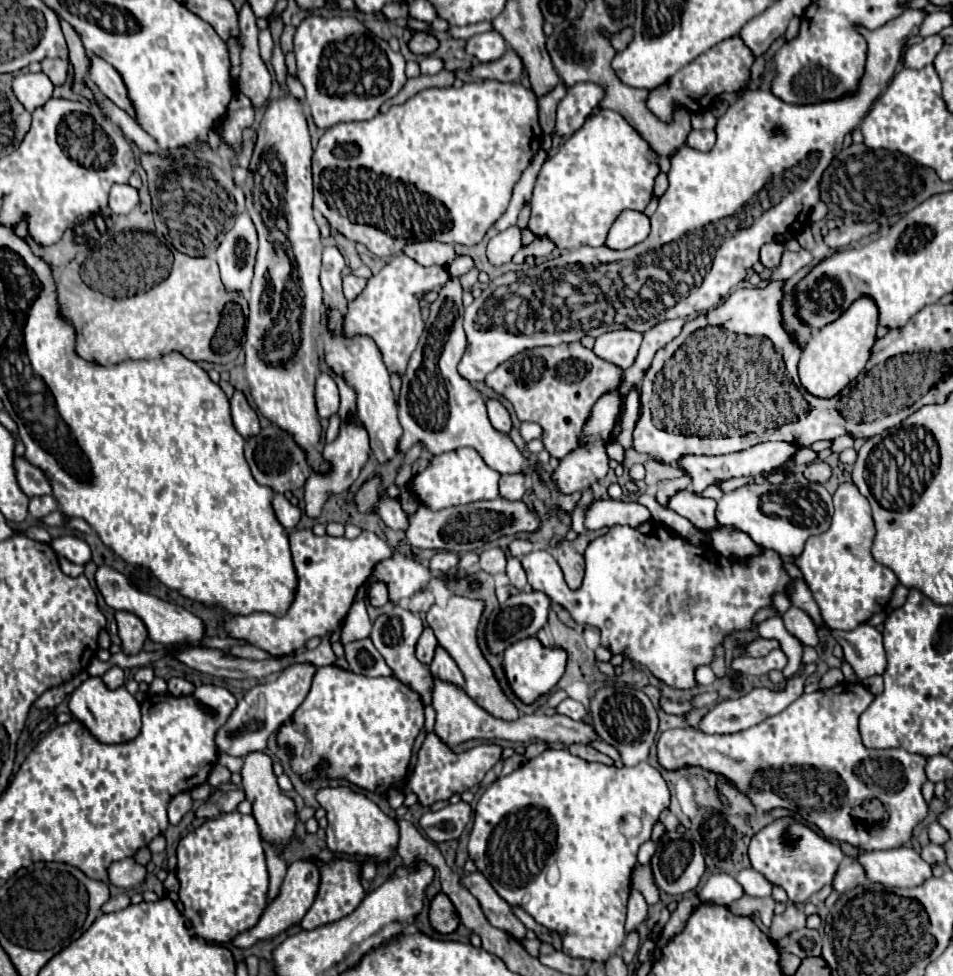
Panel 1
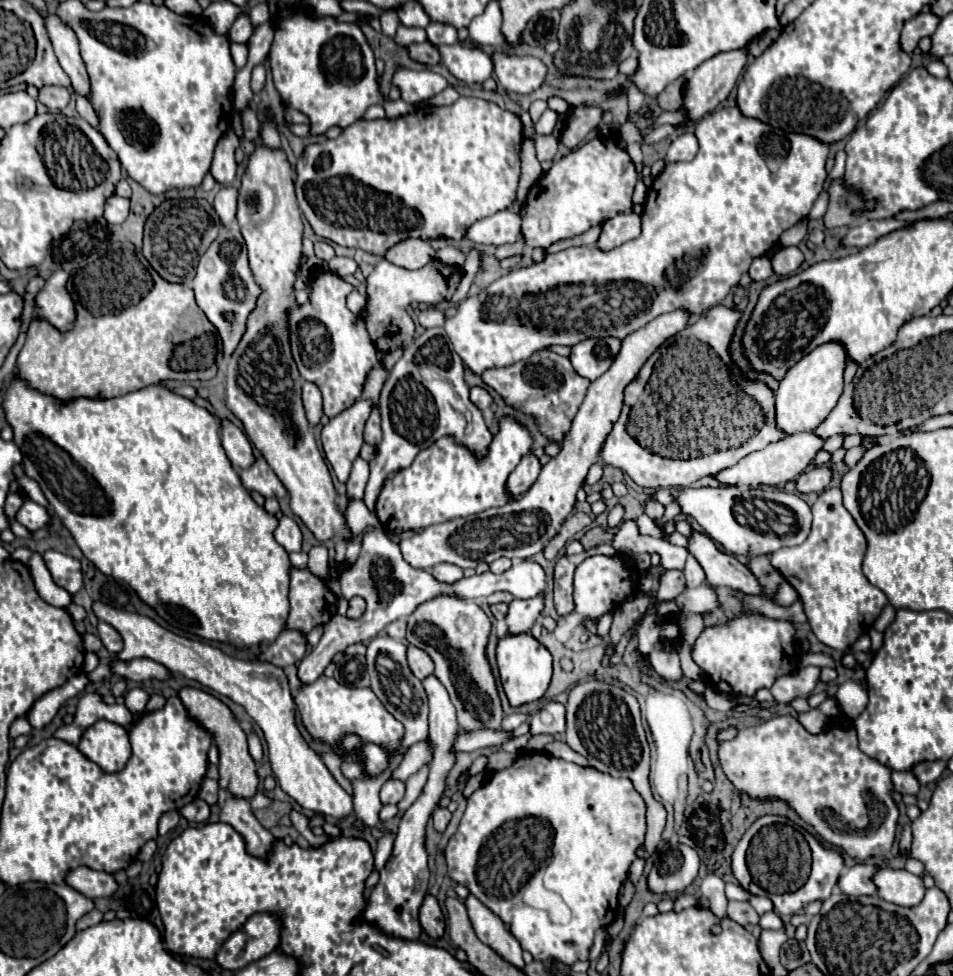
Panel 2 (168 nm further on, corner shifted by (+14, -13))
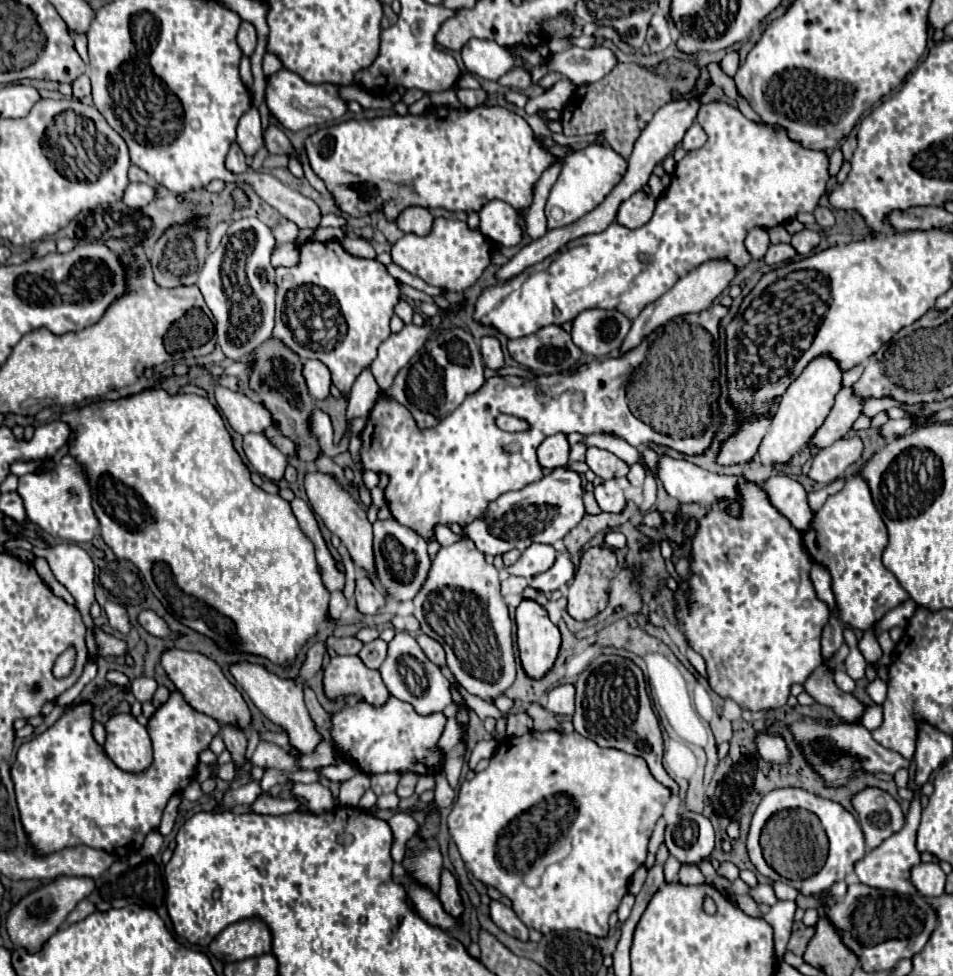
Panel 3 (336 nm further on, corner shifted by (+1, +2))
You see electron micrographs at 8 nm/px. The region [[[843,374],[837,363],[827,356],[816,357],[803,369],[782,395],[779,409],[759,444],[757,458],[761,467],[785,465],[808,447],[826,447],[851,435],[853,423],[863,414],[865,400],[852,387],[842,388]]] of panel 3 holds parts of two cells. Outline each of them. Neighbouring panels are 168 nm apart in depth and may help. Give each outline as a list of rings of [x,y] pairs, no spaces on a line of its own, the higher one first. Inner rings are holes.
[[[827,356],[816,357],[816,360],[811,361],[803,369],[782,395],[779,409],[773,417],[767,434],[762,437],[759,444],[757,458],[761,467],[785,465],[794,455],[810,447],[813,435],[825,422],[825,418],[833,408],[835,396],[842,389],[843,374],[837,363]]]
[[[852,387],[842,388],[835,396],[833,408],[825,422],[813,435],[810,447],[826,447],[851,435],[853,423],[863,414],[864,404],[863,395],[856,393]]]

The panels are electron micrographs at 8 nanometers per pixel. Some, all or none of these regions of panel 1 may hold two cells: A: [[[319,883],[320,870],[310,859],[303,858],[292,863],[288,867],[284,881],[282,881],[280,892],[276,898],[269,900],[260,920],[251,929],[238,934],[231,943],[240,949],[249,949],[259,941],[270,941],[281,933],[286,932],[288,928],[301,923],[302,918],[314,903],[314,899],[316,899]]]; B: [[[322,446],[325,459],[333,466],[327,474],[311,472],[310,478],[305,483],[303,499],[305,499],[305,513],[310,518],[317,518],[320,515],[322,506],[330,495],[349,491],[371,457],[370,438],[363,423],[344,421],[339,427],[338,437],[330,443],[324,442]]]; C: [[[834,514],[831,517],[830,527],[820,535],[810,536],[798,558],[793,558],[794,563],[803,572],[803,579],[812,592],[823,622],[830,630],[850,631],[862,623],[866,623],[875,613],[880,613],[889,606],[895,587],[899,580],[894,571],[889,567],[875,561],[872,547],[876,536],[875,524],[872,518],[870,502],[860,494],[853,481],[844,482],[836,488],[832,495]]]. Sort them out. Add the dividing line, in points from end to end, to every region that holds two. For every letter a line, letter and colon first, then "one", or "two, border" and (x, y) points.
A: one
B: one
C: one

